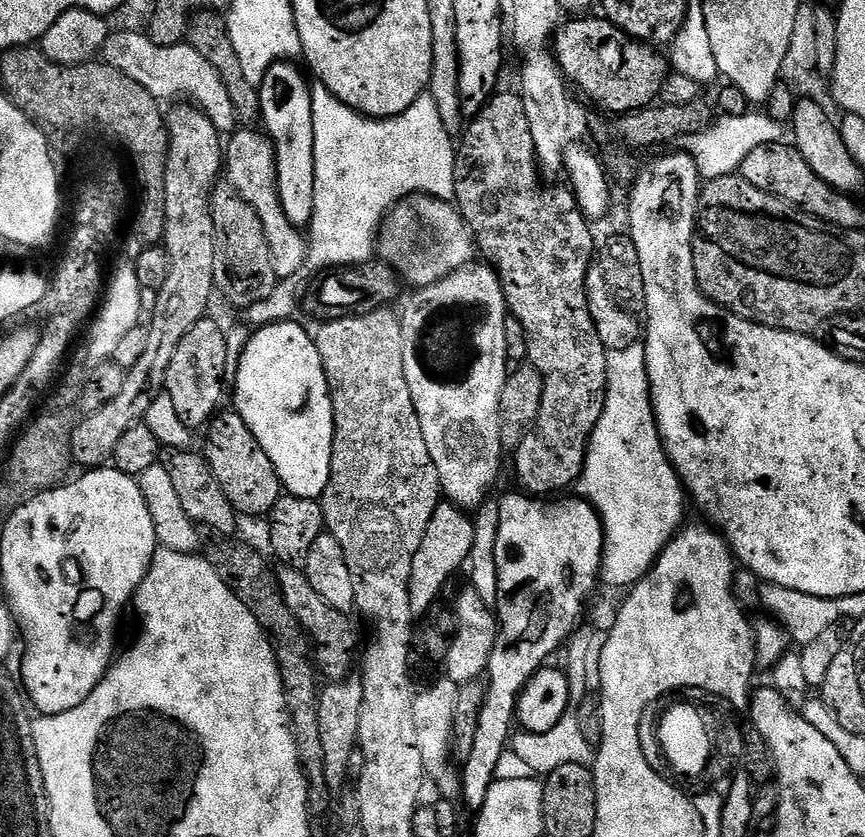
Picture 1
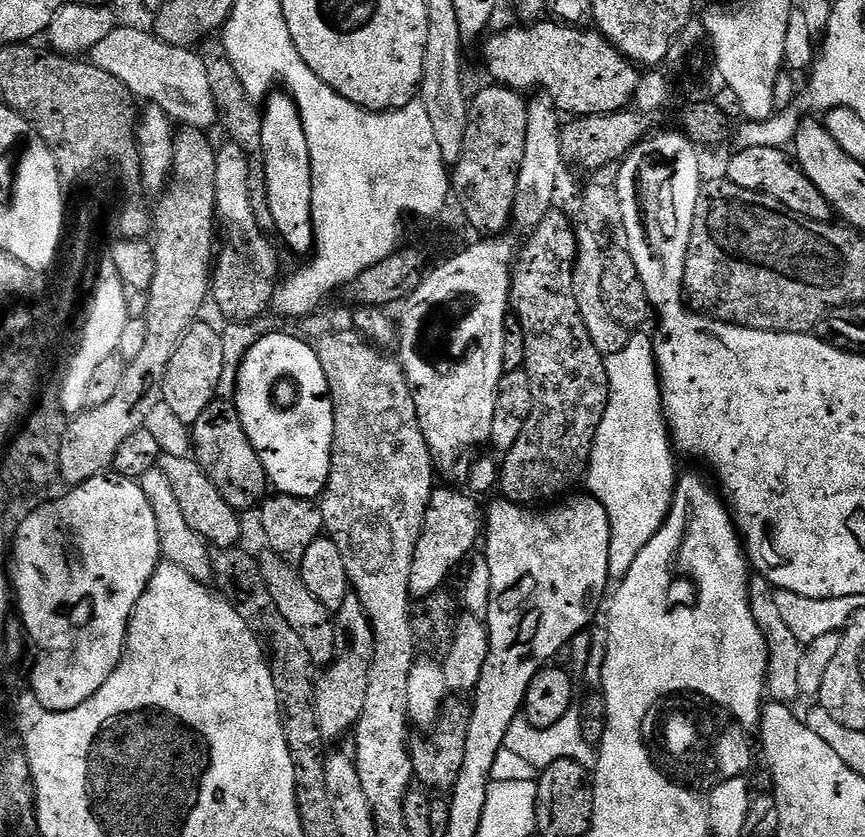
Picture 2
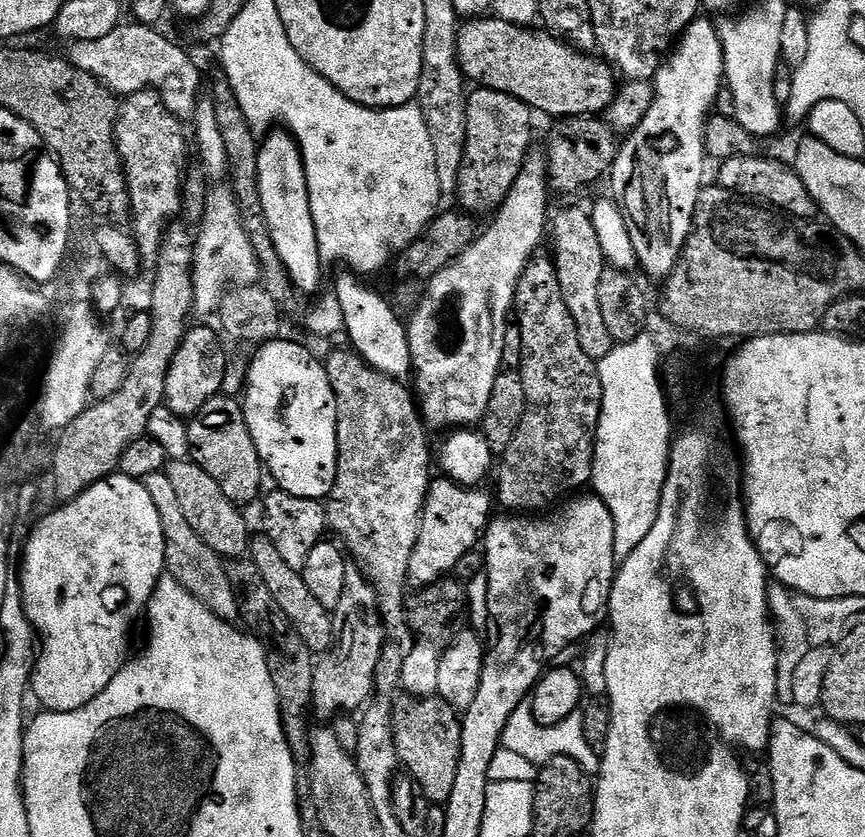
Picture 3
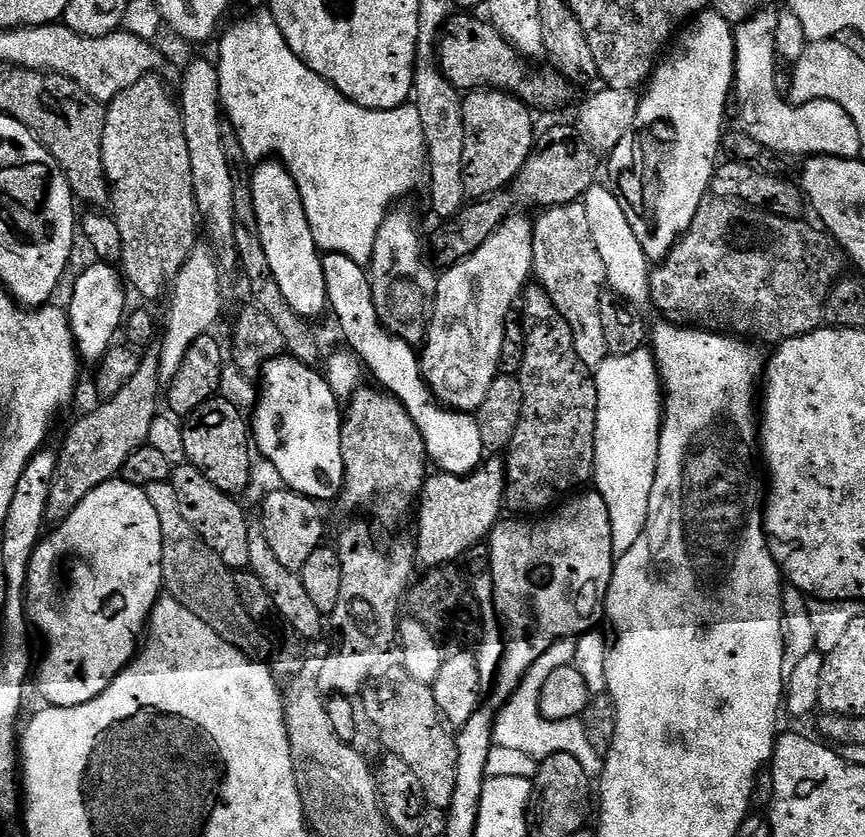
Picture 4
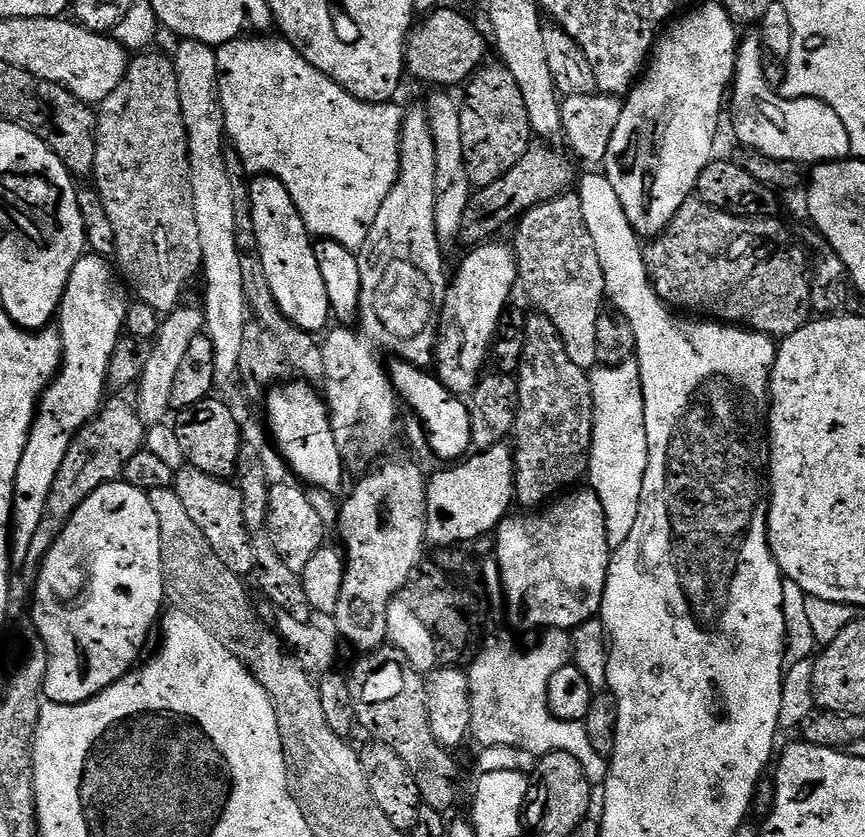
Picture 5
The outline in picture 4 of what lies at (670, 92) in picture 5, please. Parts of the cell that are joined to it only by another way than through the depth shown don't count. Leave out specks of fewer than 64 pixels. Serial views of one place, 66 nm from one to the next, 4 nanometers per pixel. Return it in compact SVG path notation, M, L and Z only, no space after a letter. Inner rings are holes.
M705 10L693 16L675 37L671 48L647 81L648 93L643 93L630 130L622 134L622 142L618 142L607 157L611 183L626 214L626 222L630 222L630 230L634 230L638 242L642 242L642 250L652 262L664 260L676 247L694 220L698 206L709 195L715 156L721 155L722 137L726 131L724 103L727 100L729 103L736 79L734 28L717 12Z

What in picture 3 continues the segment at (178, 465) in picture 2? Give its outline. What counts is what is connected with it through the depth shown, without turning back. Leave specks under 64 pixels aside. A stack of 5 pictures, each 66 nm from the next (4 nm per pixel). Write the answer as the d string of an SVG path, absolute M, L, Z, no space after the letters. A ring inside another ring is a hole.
M190 458L169 460L166 471L186 522L190 522L194 534L198 534L198 538L202 538L202 542L206 542L206 546L210 546L210 550L214 550L214 554L225 561L247 557L250 552L250 531L248 532L248 524L240 513L243 512L241 505L230 502L230 498L222 494L218 482L214 482L214 478L210 478L210 474L206 474L206 470L202 470L202 466L198 466Z

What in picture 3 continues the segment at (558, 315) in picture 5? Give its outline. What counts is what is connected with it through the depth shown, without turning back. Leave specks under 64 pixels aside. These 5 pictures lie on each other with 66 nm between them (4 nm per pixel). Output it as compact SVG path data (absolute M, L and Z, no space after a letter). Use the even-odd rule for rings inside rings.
M564 208L557 216L555 213L550 224L550 240L556 243L554 263L558 286L562 288L562 298L566 298L566 310L570 310L574 326L578 326L578 342L582 342L582 350L586 350L588 357L598 362L610 354L614 341L610 338L610 330L606 330L602 309L598 307L598 282L602 282L606 261L598 234L594 234L591 215L580 208Z

